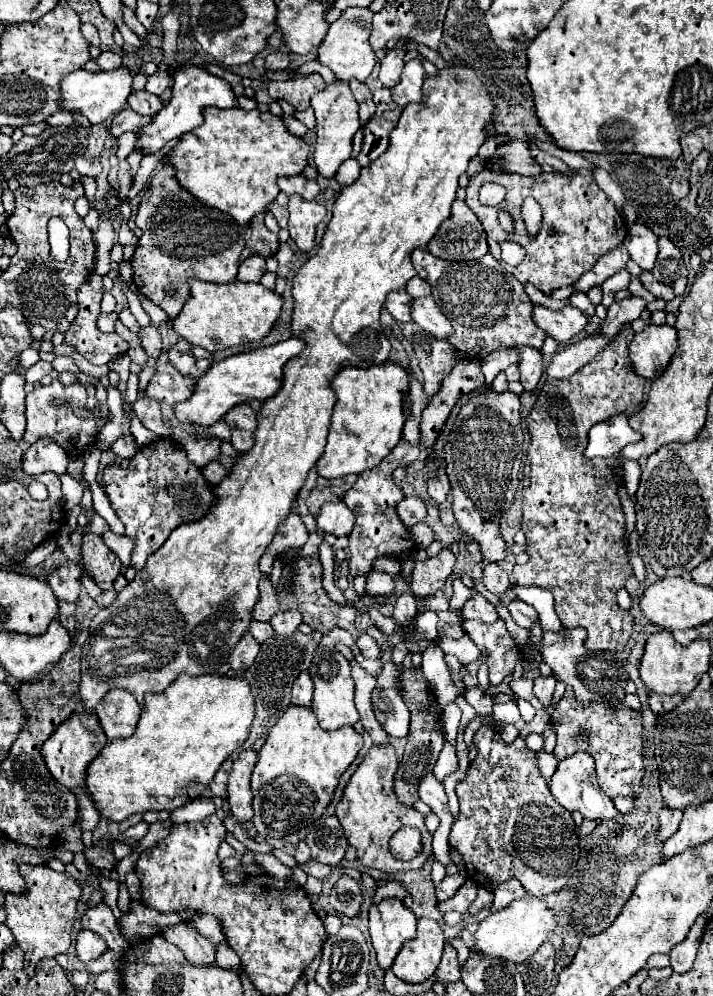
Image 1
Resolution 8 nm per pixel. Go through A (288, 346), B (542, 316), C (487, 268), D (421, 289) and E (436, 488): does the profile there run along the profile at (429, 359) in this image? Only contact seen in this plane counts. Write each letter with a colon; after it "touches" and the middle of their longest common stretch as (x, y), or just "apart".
A: apart
B: apart
C: touches (453, 347)
D: apart
E: apart

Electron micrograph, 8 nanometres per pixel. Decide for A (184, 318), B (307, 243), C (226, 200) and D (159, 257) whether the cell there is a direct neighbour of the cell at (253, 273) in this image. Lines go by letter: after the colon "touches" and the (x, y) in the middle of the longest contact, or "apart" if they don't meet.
A: touches (247, 282)
B: apart
C: apart
D: touches (258, 254)

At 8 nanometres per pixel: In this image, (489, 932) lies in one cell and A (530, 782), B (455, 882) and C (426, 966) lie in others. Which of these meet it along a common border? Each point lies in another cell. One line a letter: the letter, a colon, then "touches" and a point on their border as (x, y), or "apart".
A: touches (535, 896)
B: apart
C: apart

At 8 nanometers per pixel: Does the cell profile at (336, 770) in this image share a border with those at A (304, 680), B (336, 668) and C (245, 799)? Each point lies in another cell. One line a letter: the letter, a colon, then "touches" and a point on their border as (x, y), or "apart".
A: touches (302, 706)
B: touches (326, 729)
C: touches (251, 788)

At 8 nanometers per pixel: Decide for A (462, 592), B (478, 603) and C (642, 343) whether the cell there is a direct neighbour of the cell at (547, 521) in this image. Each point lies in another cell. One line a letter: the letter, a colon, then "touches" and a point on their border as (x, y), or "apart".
A: apart
B: apart
C: touches (630, 361)

